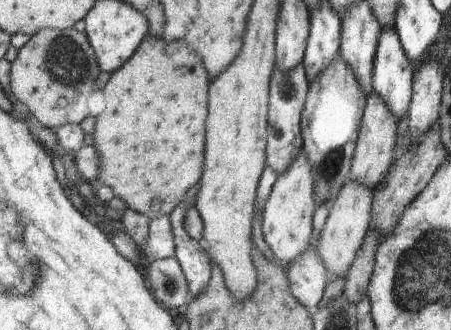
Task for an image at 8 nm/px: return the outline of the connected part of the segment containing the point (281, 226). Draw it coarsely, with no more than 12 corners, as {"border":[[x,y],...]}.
{"border":[[301,151],[263,204],[263,238],[283,264],[313,236],[314,171]]}

